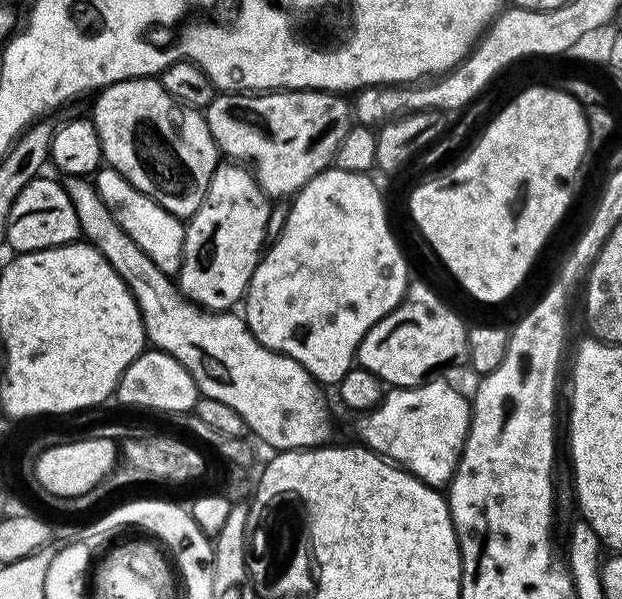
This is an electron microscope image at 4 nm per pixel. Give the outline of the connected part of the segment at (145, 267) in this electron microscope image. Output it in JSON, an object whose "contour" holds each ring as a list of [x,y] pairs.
{"contour":[[[70,177],[65,180],[64,186],[76,209],[81,238],[95,247],[128,285],[142,314],[149,346],[175,358],[191,375],[198,387],[199,396],[223,402],[229,409],[234,409],[247,423],[249,434],[253,438],[263,439],[268,446],[274,447],[270,449],[275,452],[325,447],[333,440],[330,438],[334,435],[334,419],[330,416],[330,403],[322,392],[325,391],[323,384],[312,378],[304,369],[304,365],[292,361],[292,357],[282,355],[279,351],[260,345],[260,341],[256,341],[241,314],[208,311],[205,307],[191,303],[178,290],[175,280],[165,275],[156,265],[156,261],[152,261],[152,257],[148,257],[148,253],[144,253],[144,249],[140,249],[140,245],[136,245],[136,241],[128,237],[128,233],[124,233],[124,229],[118,224],[108,205],[104,205],[97,187],[89,178]]]}

